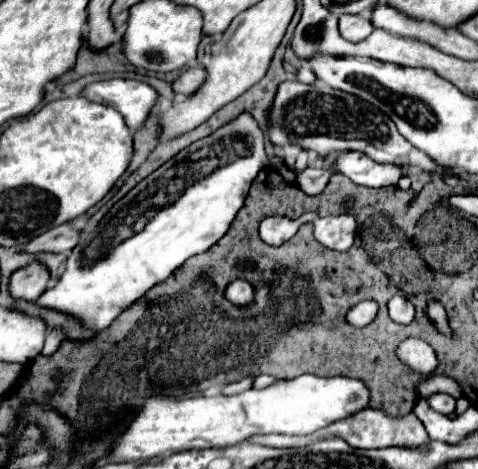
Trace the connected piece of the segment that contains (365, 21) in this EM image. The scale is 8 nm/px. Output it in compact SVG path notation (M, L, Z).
M344 15L344 17L340 17L338 27L340 27L340 35L354 43L364 41L374 31L372 21L364 15Z

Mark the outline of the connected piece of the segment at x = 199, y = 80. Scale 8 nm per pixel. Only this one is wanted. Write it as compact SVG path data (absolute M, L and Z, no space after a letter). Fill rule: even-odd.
M202 67L188 69L188 71L184 71L184 73L178 77L178 81L172 83L172 89L174 89L174 93L180 93L180 95L184 95L184 97L192 97L192 95L204 85L206 77L208 77L208 75L206 75L206 71L204 71Z

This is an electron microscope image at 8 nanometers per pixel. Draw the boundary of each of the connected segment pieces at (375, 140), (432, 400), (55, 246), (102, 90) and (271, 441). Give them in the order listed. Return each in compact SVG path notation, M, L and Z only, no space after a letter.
M284 81L276 93L276 105L272 107L272 129L270 141L274 145L286 145L294 139L294 143L302 149L312 149L318 155L328 155L330 151L342 153L348 149L362 151L374 161L380 163L396 163L396 165L410 165L418 167L420 171L428 171L440 175L442 179L448 177L448 171L416 147L412 147L396 129L390 117L380 113L368 101L358 99L356 95L332 89L328 85L304 85L300 81Z
M434 393L434 395L426 397L426 401L428 401L428 405L430 405L434 411L444 413L444 415L454 413L454 407L456 407L456 399L450 397L450 395L446 395L446 393Z
M68 223L58 225L54 229L50 229L48 233L42 233L40 237L34 237L24 251L28 253L38 253L38 251L54 251L54 253L62 253L62 251L72 251L76 247L76 243L80 241L82 231L70 227Z
M110 79L92 83L84 89L84 95L100 105L120 109L120 113L124 113L124 119L128 119L132 131L140 129L146 123L158 99L154 87L136 79Z
M364 409L352 417L346 417L342 421L336 421L312 435L306 437L292 437L292 435L252 435L248 437L250 443L258 443L264 447L304 447L310 443L316 443L320 439L328 439L328 437L342 437L348 445L352 445L354 449L378 449L378 447L388 447L388 445L406 445L406 447L416 447L416 445L426 445L430 439L426 435L424 425L416 419L414 413L408 413L406 417L398 417L392 419L388 415L384 415L382 411L376 409Z

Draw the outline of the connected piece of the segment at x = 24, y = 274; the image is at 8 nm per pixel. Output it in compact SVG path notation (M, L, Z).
M30 261L26 267L18 269L10 277L10 295L16 299L36 301L48 285L50 271L40 261Z

